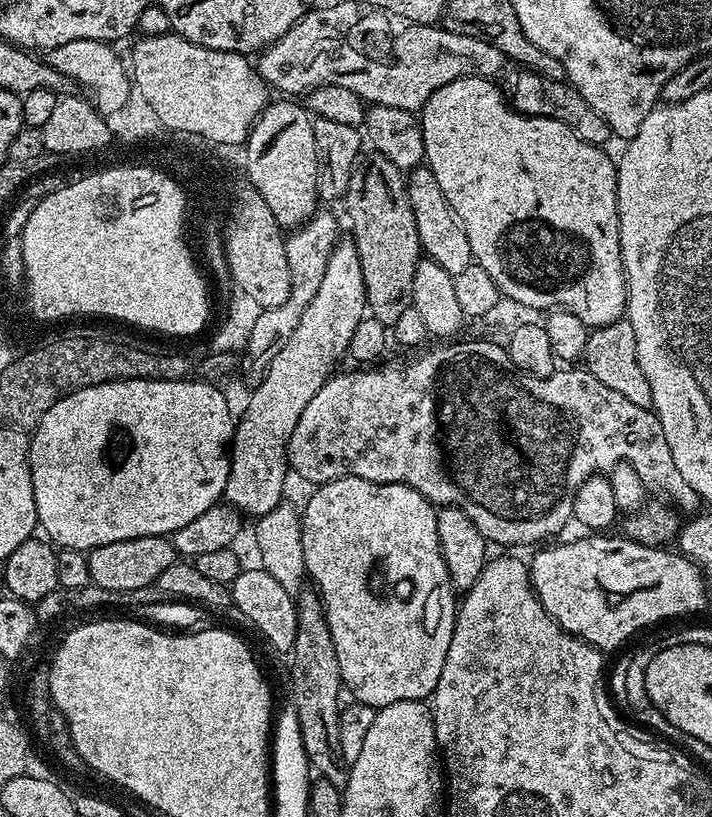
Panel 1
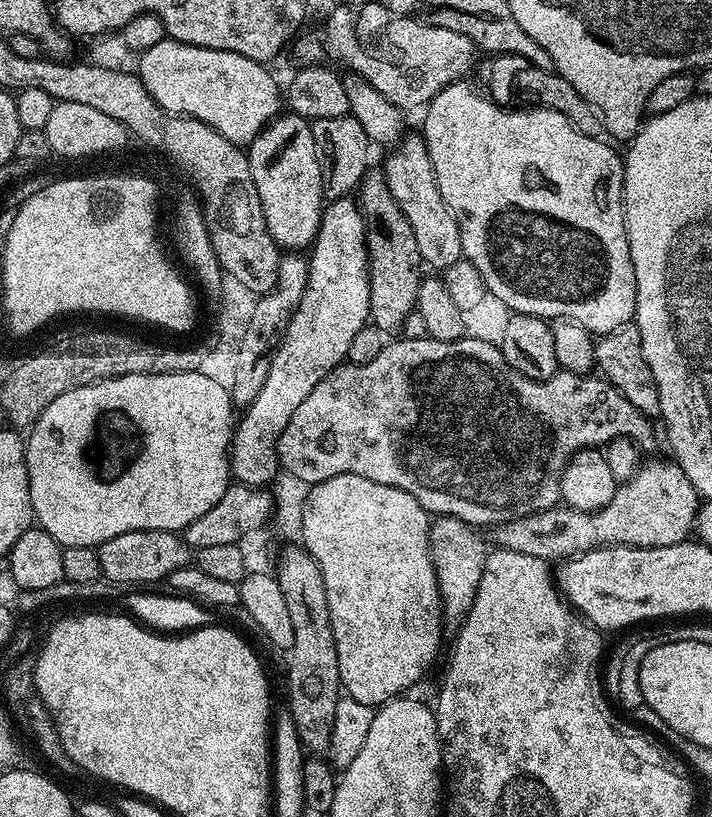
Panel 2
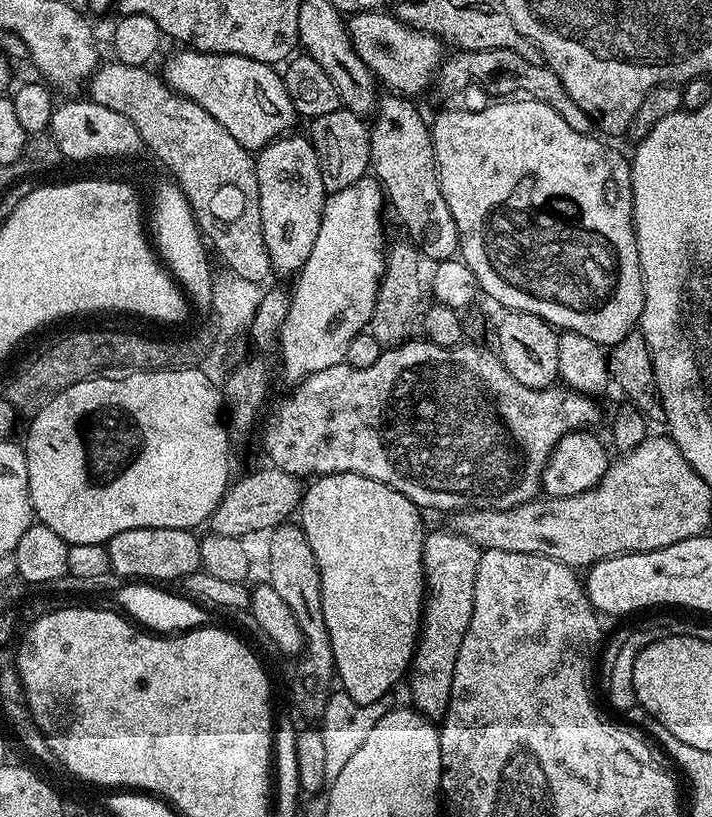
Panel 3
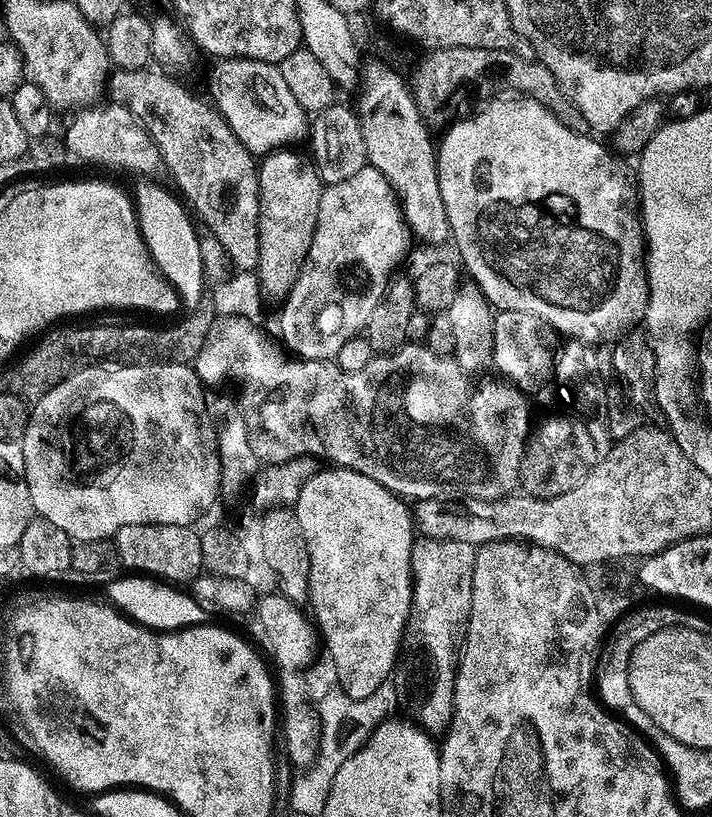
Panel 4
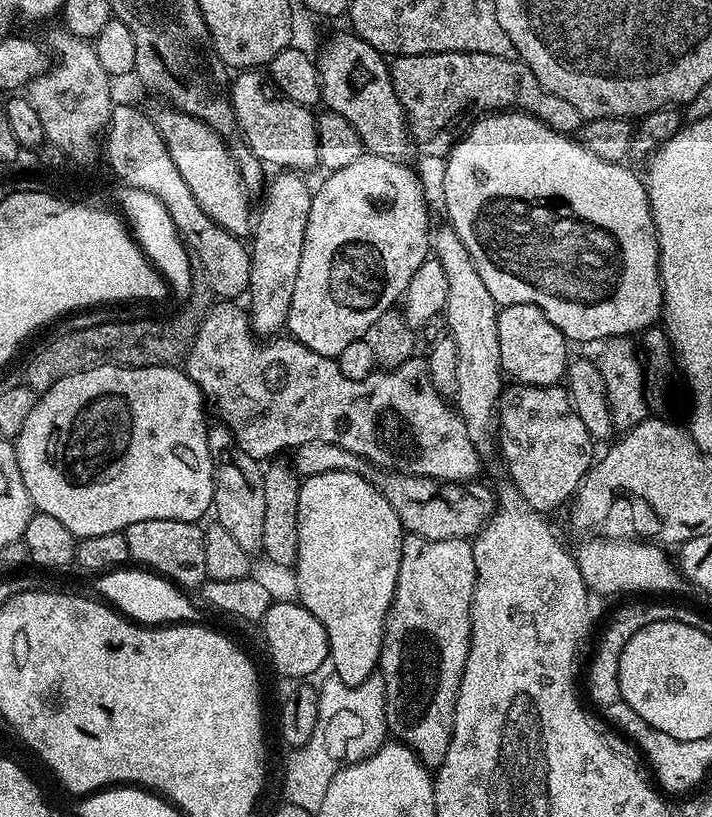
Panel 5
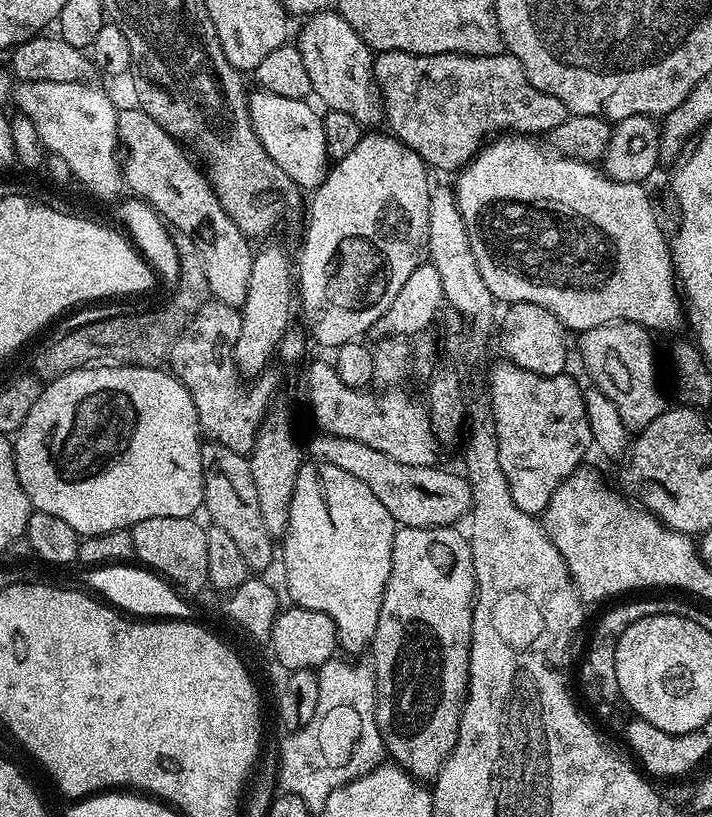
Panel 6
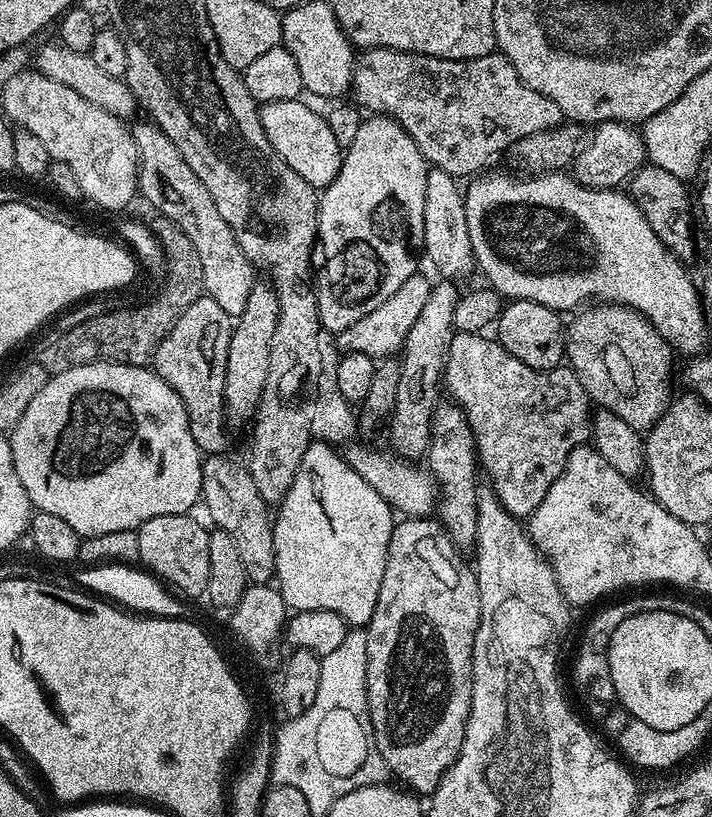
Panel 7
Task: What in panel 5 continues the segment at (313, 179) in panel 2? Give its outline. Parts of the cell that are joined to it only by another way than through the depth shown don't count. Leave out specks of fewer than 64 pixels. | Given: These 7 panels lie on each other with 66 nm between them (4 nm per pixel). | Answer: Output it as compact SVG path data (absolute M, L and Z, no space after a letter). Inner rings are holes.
M280 170L277 176L267 181L268 193L264 196L264 205L258 208L254 220L254 231L250 236L250 282L246 293L246 311L250 317L252 331L257 337L268 338L279 328L283 329L288 323L290 302L294 298L294 282L298 279L298 265L302 262L302 246L306 238L306 222L312 205L313 189L303 180L301 173L296 170Z

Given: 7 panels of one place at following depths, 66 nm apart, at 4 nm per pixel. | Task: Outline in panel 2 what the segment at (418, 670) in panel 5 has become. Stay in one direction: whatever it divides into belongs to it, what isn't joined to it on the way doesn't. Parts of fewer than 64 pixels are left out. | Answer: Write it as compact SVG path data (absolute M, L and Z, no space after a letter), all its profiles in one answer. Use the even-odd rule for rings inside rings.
M436 516L431 521L428 537L430 538L430 550L432 551L432 564L436 568L436 585L440 591L440 602L442 605L442 616L453 626L464 623L468 616L470 606L474 606L474 594L478 594L478 582L482 582L482 570L486 566L489 545L484 545L484 540L473 525L462 522L457 516Z

